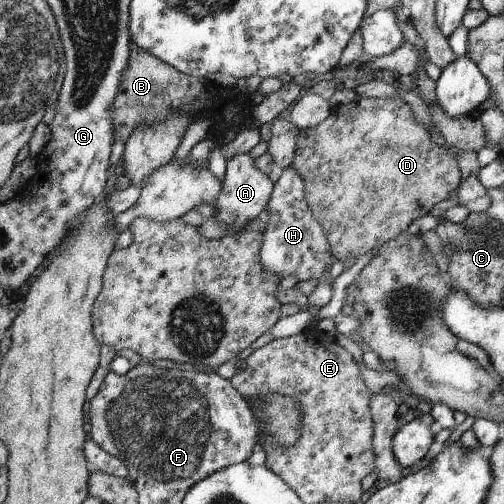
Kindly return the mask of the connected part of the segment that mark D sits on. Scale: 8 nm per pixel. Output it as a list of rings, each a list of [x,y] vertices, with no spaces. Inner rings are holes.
[[[372,97],[360,98],[358,101],[354,100],[349,104],[347,103],[334,108],[330,116],[318,126],[299,129],[296,154],[291,166],[305,181],[305,197],[308,199],[309,206],[312,208],[314,220],[321,222],[321,225],[324,227],[334,261],[346,261],[347,258],[357,260],[360,256],[368,254],[372,248],[379,247],[386,241],[398,236],[398,234],[407,230],[413,220],[428,214],[434,206],[438,206],[438,202],[449,198],[450,192],[456,190],[462,181],[460,166],[457,163],[455,154],[447,152],[444,147],[440,147],[434,143],[426,130],[426,126],[416,121],[410,105],[398,97],[387,99],[373,99]]]

